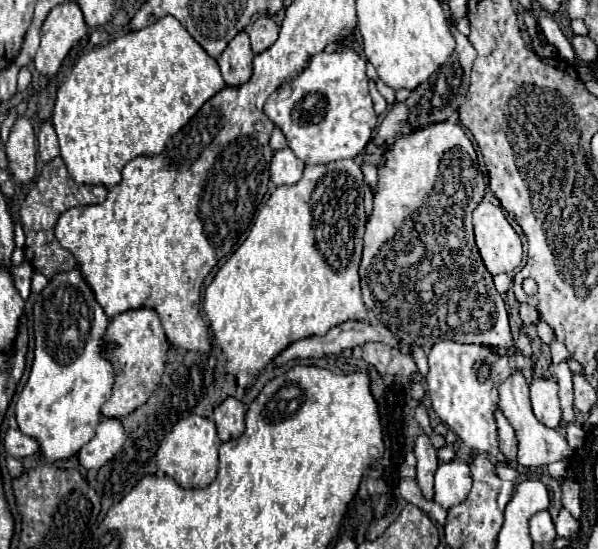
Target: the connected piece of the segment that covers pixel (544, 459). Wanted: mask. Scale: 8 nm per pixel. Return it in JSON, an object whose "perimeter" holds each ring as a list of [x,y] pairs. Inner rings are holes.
{"perimeter":[[[516,372],[514,376],[510,376],[508,380],[504,380],[504,384],[500,386],[500,410],[504,412],[504,416],[508,418],[508,422],[512,424],[514,432],[516,432],[516,440],[518,440],[518,456],[516,462],[522,470],[526,472],[536,472],[540,466],[546,466],[550,462],[556,460],[568,460],[572,456],[572,450],[568,450],[568,442],[564,436],[558,434],[558,430],[548,428],[544,424],[540,424],[532,412],[530,406],[529,385],[524,382],[524,376],[520,372]]]}

